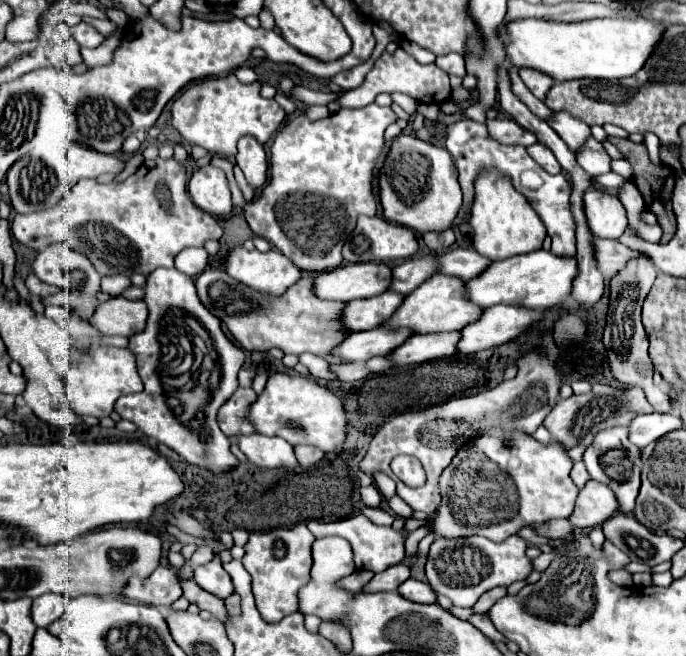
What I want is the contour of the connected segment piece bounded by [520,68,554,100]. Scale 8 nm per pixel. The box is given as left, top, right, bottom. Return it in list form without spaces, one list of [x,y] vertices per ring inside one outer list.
[[[520,68],[520,78],[524,80],[524,84],[532,90],[532,94],[540,100],[546,98],[548,90],[552,88],[552,76],[544,76],[544,72],[536,72],[532,68]]]

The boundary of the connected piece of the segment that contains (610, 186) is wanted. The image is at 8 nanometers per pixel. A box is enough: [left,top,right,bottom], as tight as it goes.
[594,172,628,190]

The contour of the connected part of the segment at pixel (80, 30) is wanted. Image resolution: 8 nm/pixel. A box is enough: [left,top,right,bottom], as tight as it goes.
[70,22,104,48]

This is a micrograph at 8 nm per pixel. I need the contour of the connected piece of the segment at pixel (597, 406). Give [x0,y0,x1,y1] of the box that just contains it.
[544,384,654,448]

